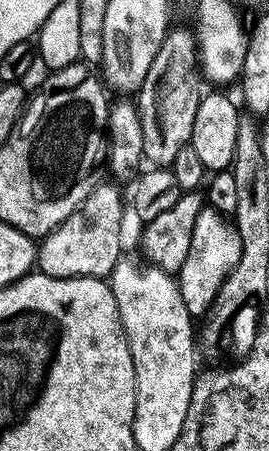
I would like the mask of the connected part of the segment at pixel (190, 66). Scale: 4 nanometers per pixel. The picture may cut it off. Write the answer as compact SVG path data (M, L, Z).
M171 26L160 45L160 53L156 53L156 61L152 61L152 69L148 69L142 86L136 92L140 129L144 129L144 156L151 164L173 164L176 153L189 144L192 125L196 122L196 109L200 109L204 94L202 83L195 32L193 35L186 27Z

